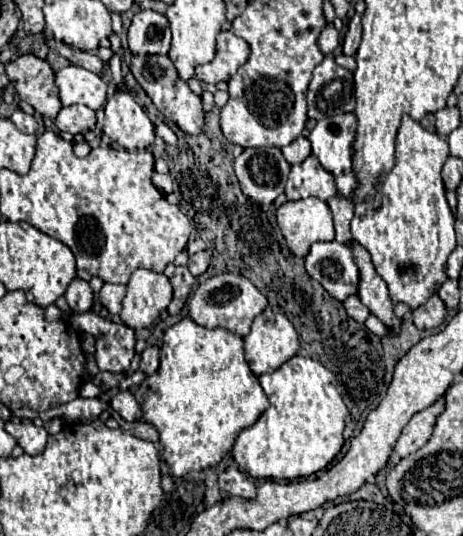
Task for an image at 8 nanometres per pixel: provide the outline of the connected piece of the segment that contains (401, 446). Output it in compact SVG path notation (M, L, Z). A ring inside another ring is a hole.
M440 397L436 403L432 403L428 409L418 411L402 429L402 435L398 437L394 451L400 457L408 457L410 453L418 451L428 439L430 433L434 429L434 423L438 419L438 415L444 411L444 397Z

